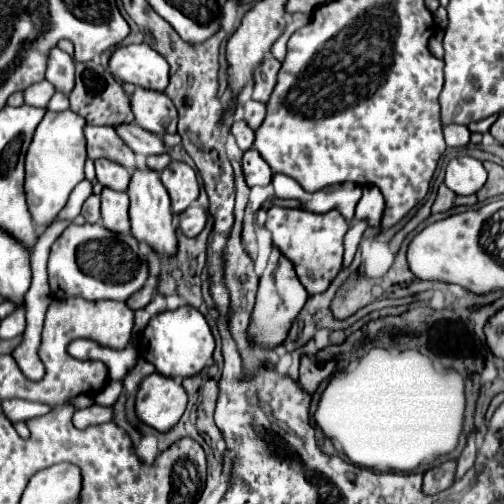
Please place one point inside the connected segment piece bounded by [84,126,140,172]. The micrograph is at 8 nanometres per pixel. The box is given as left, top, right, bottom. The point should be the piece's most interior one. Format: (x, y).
(103, 142)

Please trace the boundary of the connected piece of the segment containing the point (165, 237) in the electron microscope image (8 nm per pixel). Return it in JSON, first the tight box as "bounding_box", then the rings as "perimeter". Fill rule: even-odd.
{"bounding_box":[128,168,178,256],"perimeter":[[[142,168],[140,172],[132,174],[132,182],[128,186],[130,196],[130,222],[132,222],[132,236],[138,242],[148,244],[154,252],[162,256],[176,256],[178,252],[178,238],[176,228],[172,226],[172,208],[166,188],[160,184],[160,174],[152,172],[150,168]]]}

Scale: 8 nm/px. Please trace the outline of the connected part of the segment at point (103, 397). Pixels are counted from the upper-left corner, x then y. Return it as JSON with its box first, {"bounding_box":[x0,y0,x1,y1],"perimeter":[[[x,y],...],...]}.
{"bounding_box":[94,381,123,406],"perimeter":[[[121,381],[108,382],[105,388],[94,395],[94,402],[102,406],[112,406],[123,389]]]}

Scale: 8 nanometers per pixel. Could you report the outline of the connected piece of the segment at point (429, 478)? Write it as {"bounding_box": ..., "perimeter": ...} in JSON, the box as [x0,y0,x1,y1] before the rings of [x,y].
{"bounding_box":[422,460,454,496],"perimeter":[[[454,460],[446,462],[446,464],[440,464],[436,468],[430,468],[426,474],[424,474],[424,484],[422,484],[422,492],[432,496],[432,494],[438,494],[446,488],[450,488],[454,482]]]}

